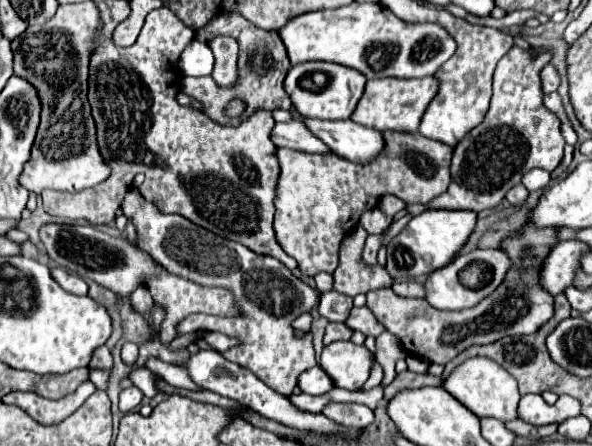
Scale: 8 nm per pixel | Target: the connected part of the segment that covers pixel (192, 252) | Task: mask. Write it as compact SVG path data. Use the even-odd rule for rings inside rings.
M130 190L126 194L126 198L122 200L122 210L128 218L134 220L134 226L138 230L138 242L142 246L142 250L146 254L150 254L150 258L162 266L166 272L174 274L174 276L182 276L190 282L196 282L200 286L218 286L218 288L226 288L234 294L234 304L238 306L238 310L242 314L238 316L210 316L210 314L190 314L186 316L180 324L178 324L178 336L182 334L190 334L190 332L222 332L230 338L240 340L238 346L232 346L224 352L224 358L230 362L236 362L244 368L248 368L250 372L254 372L266 386L270 386L274 392L288 396L294 386L298 384L298 378L302 372L310 370L316 366L316 356L314 356L314 346L312 346L312 334L310 332L302 332L300 336L296 336L296 328L292 328L292 322L302 314L302 312L310 312L314 306L318 306L322 292L316 288L310 288L306 282L302 282L300 278L296 278L292 274L292 270L288 270L282 262L278 262L272 256L262 256L252 252L250 248L226 240L222 236L212 234L206 228L200 228L196 224L192 224L190 220L186 220L184 216L178 214L162 214L158 212L156 206L152 206L150 202L146 202L138 190Z

